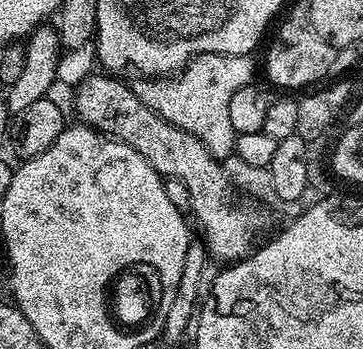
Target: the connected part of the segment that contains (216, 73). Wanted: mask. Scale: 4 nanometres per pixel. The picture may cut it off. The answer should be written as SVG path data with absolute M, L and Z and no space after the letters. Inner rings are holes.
M203 53L200 57L193 57L178 75L167 75L162 79L135 79L139 81L132 80L130 87L149 111L157 111L157 115L170 125L189 131L189 135L196 137L214 157L226 159L234 154L237 136L229 119L229 103L236 91L252 84L255 59L245 53Z

